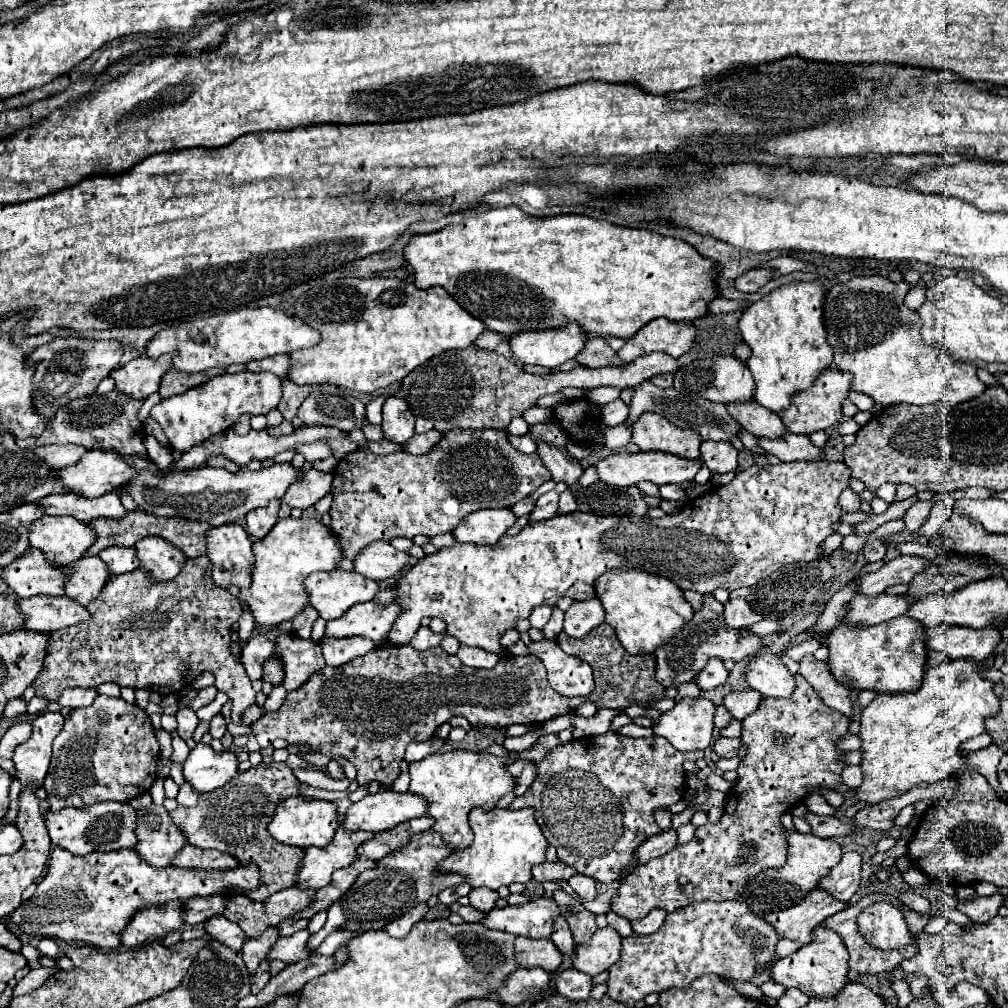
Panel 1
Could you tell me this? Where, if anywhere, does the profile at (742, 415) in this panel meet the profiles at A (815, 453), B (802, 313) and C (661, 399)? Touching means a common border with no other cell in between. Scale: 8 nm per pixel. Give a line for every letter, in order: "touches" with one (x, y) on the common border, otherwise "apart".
A: touches (774, 438)
B: touches (764, 406)
C: touches (734, 417)

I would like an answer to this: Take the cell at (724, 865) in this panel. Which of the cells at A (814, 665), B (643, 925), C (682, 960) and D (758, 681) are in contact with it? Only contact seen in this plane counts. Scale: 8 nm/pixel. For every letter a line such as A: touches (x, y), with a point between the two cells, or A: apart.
A: touches (820, 698)
B: touches (649, 911)
C: touches (702, 900)
D: touches (786, 696)

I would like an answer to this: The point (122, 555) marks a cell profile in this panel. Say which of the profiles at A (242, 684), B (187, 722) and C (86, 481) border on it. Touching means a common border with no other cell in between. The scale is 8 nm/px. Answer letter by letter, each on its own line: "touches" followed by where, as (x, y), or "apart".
A: touches (127, 572)
B: apart
C: apart

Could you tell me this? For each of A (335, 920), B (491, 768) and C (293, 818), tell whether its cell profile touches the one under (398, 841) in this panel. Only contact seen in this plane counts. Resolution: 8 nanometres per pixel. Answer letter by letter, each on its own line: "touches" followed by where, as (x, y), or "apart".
A: touches (406, 844)
B: touches (433, 818)
C: apart

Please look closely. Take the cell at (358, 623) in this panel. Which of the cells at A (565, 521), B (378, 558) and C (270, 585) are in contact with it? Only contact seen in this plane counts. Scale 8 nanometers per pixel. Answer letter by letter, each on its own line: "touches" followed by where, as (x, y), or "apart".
A: touches (397, 617)
B: apart
C: apart

